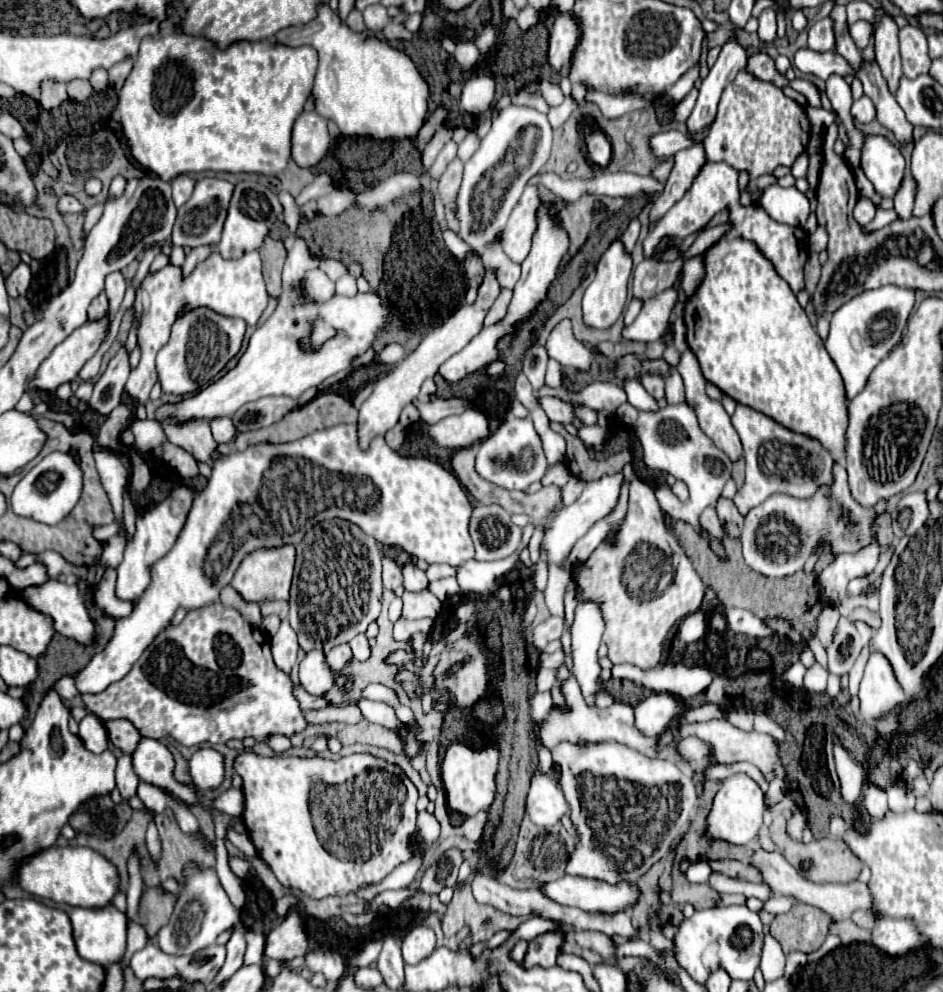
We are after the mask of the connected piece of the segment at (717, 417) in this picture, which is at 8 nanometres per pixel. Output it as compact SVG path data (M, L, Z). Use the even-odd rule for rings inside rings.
M691 349L686 350L677 365L676 369L680 373L684 385L686 385L686 403L694 409L698 421L700 421L700 427L702 431L714 441L716 447L720 447L732 461L736 461L740 455L742 455L742 445L740 445L740 439L738 439L738 433L732 425L732 419L730 415L724 411L722 403L720 401L714 401L706 395L706 379L700 369L698 360Z

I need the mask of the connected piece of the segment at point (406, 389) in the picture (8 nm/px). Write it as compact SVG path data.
M486 269L484 277L482 277L482 283L478 287L478 295L476 295L476 301L474 303L464 303L460 305L448 319L444 319L442 323L436 323L432 325L426 335L422 337L418 349L408 355L392 373L384 375L382 379L378 379L374 383L374 391L372 395L362 403L360 407L360 417L358 417L358 435L360 435L360 443L362 443L362 449L368 447L370 439L374 435L384 435L386 431L390 431L396 423L398 423L398 417L402 413L402 409L412 403L418 393L420 393L420 387L422 383L428 379L428 377L434 377L440 369L440 365L444 361L448 361L454 353L458 353L460 349L464 349L484 327L484 317L488 315L490 307L494 305L494 301L498 299L502 287L498 283L498 277L496 277L496 271L494 269Z

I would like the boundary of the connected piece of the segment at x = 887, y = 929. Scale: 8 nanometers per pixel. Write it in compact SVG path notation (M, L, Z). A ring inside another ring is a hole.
M880 917L872 929L872 943L888 955L904 955L926 943L912 919L884 919Z

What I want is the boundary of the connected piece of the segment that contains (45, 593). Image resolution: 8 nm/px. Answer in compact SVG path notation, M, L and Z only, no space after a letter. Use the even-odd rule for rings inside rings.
M52 579L50 583L44 583L42 587L30 587L22 593L22 599L30 603L34 609L50 615L54 619L54 627L64 637L76 639L80 645L94 645L96 643L96 621L88 613L88 603L94 603L94 593L88 595L80 593L78 585L68 585Z

